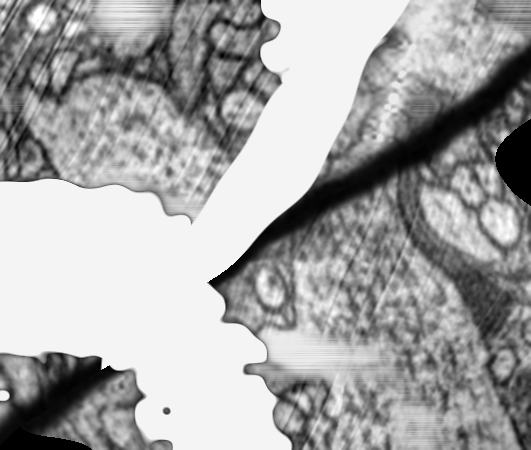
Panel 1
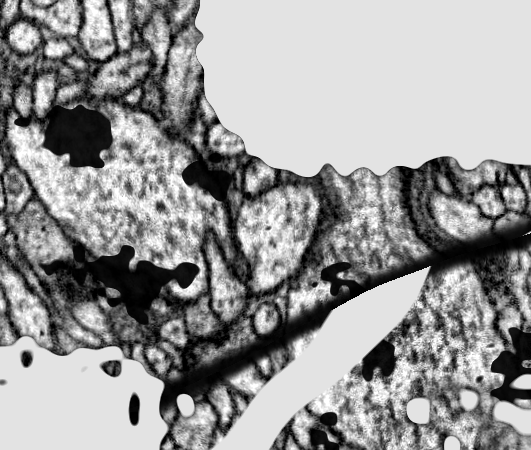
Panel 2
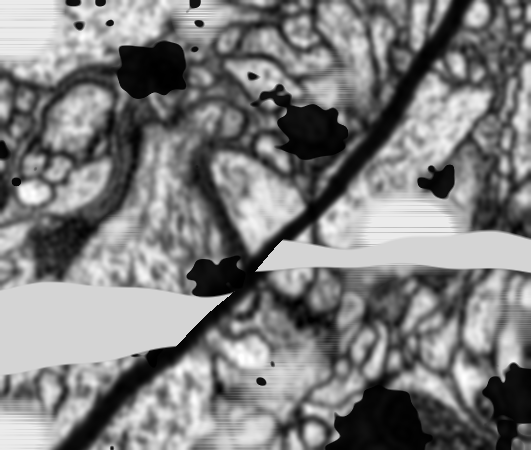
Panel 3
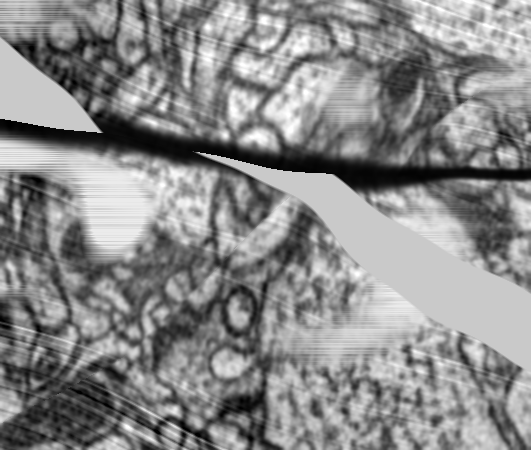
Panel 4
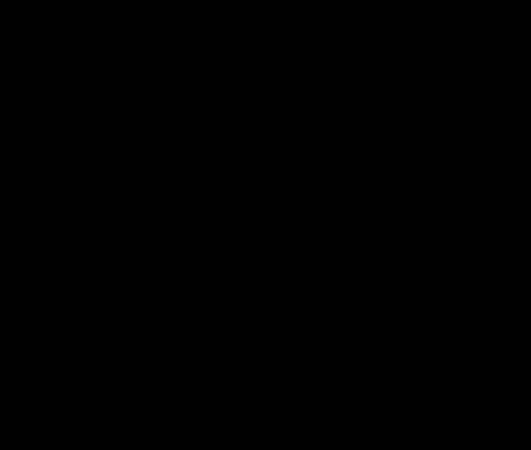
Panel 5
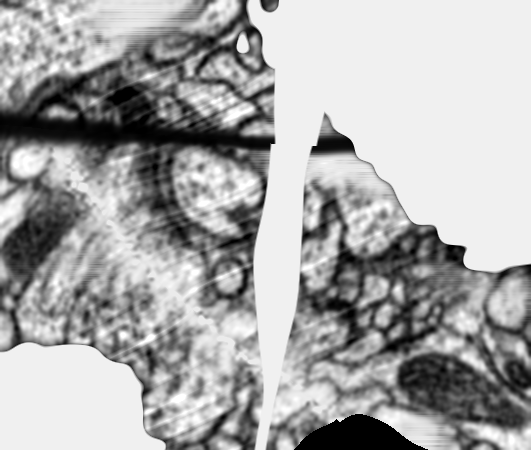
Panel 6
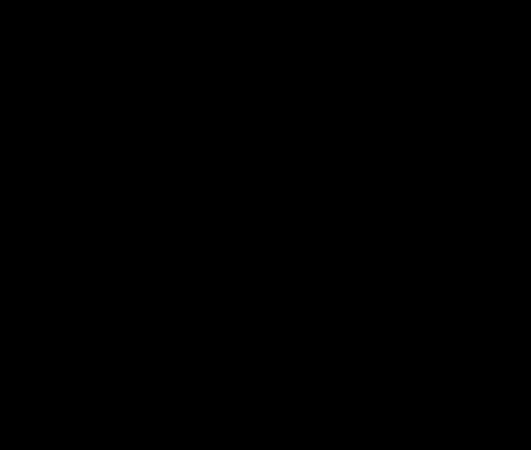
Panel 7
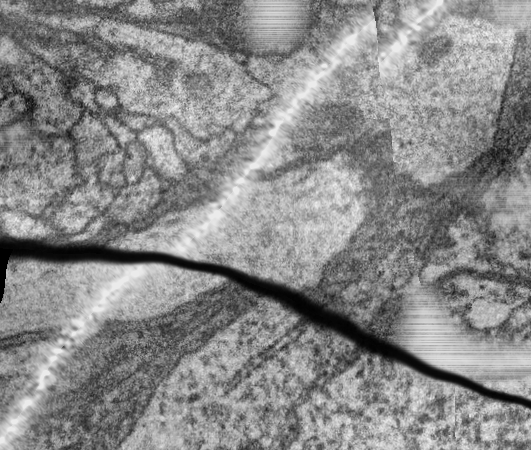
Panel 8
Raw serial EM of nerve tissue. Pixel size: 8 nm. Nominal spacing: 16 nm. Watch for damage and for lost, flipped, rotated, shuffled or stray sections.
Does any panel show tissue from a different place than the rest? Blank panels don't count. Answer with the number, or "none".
8

